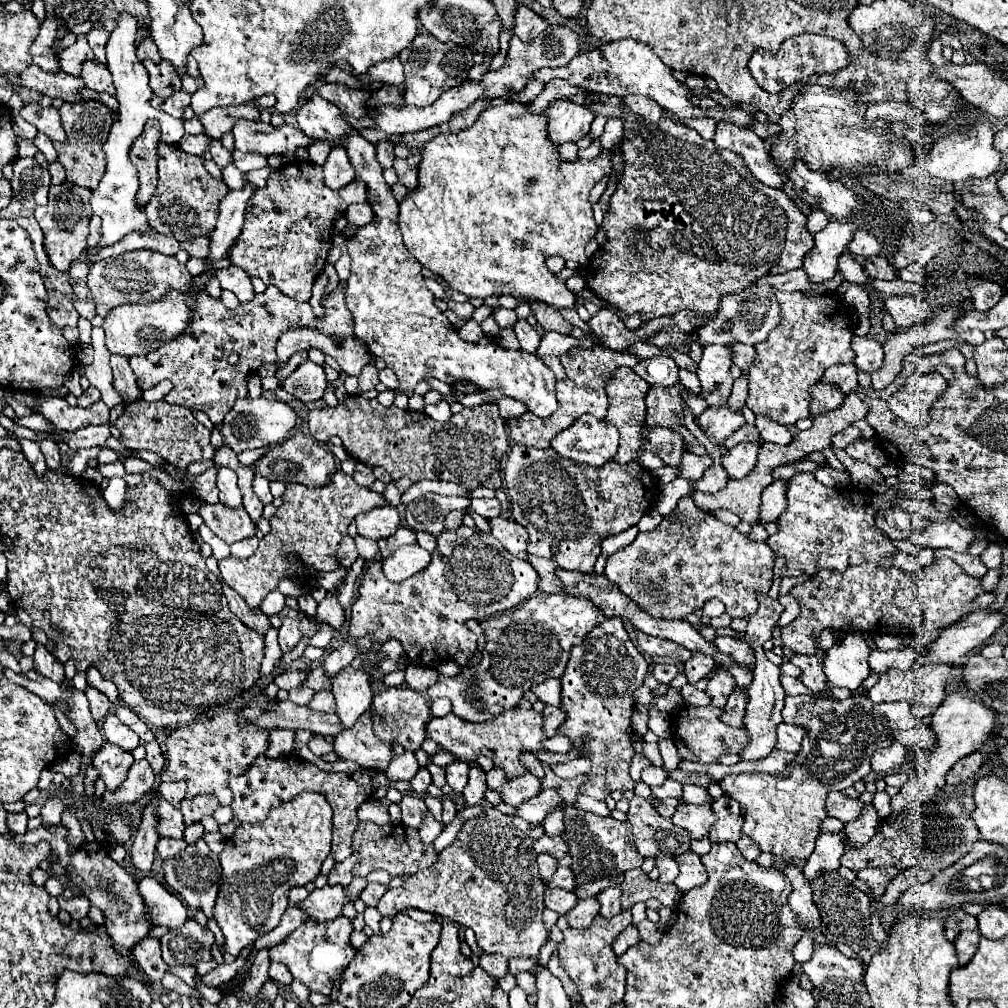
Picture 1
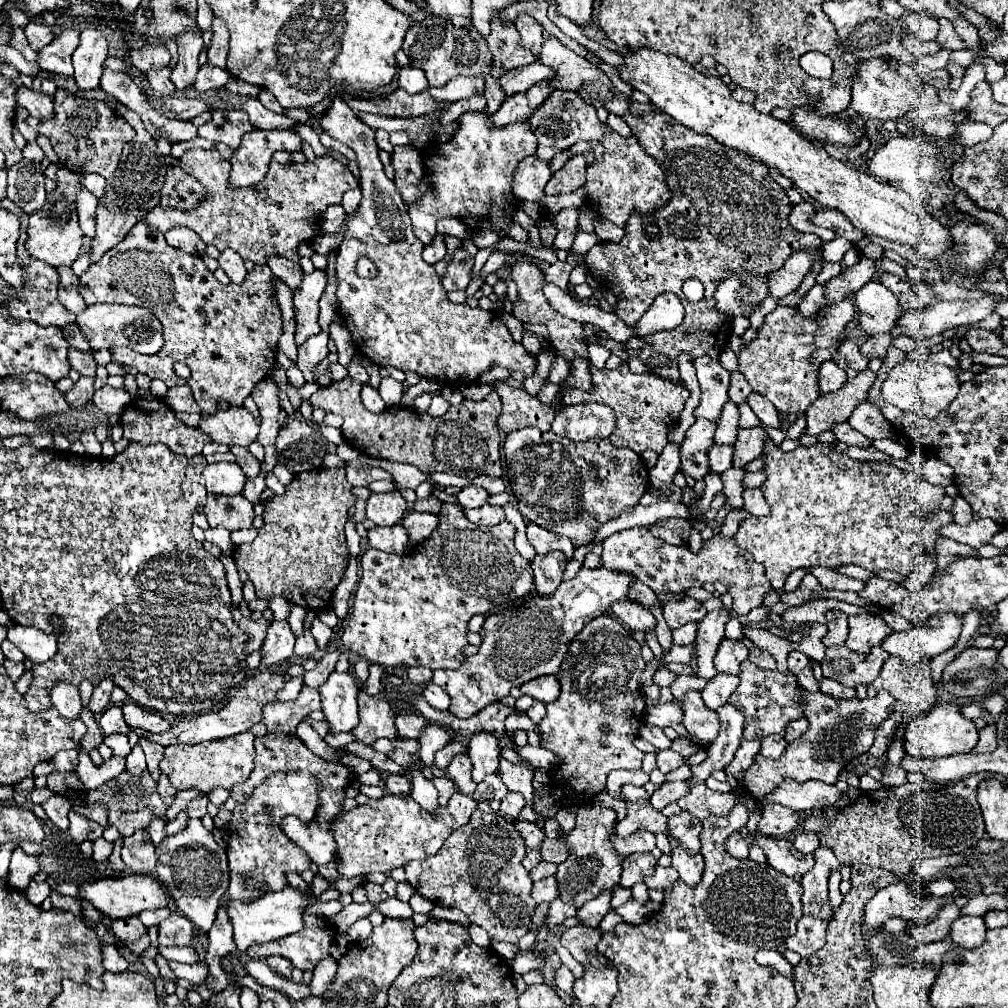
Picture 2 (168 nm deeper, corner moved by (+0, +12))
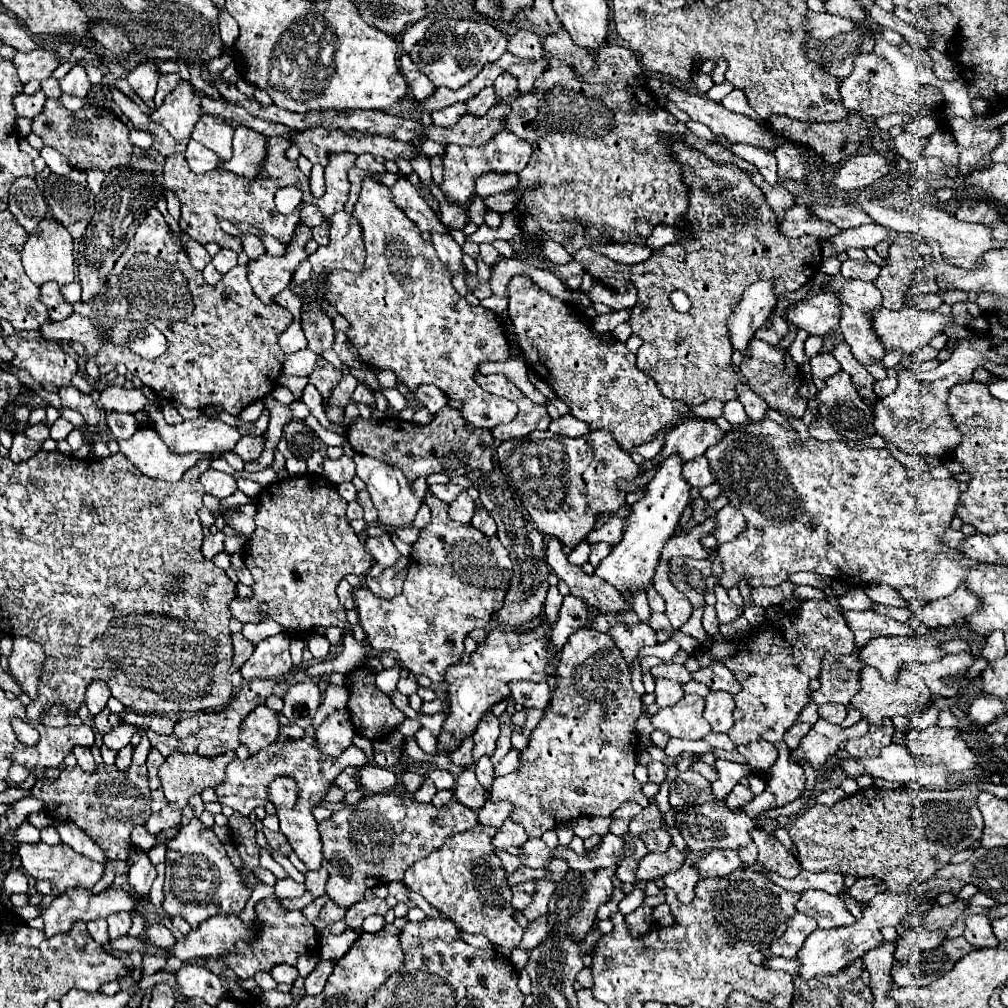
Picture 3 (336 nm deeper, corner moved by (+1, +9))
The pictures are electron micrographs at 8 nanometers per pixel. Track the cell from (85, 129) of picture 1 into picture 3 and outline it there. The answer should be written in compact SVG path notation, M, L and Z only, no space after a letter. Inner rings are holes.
M47 99L43 111L33 117L31 131L39 135L45 145L57 149L63 157L69 159L75 169L81 171L101 169L103 173L109 173L115 167L127 165L133 155L127 125L107 107L85 107L71 113L59 99Z

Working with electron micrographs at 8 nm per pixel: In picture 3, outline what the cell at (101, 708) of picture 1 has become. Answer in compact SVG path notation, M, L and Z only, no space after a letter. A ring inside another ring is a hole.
M101 679L91 681L87 691L85 691L85 703L87 703L91 715L97 715L99 711L103 711L109 697L111 697L111 691L109 691L105 681L101 681Z

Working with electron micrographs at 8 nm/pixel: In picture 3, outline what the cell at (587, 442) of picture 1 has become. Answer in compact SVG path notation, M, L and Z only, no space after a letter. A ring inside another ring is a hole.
M567 413L567 415L561 415L559 419L551 421L549 431L555 435L563 435L563 437L581 437L581 435L589 433L589 425L581 423L577 417Z

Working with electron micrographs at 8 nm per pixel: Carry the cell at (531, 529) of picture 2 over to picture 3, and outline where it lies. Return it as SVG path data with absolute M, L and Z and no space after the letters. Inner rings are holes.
M551 539L547 543L547 563L553 569L553 573L565 581L571 589L571 595L583 599L587 605L599 609L601 613L621 613L627 611L627 601L623 595L603 581L597 575L585 575L581 567L575 567L567 561L567 557L561 551L563 543L559 539Z

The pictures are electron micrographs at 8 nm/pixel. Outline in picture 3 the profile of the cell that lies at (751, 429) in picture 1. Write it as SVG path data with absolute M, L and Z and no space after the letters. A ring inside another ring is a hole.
M737 399L725 403L725 407L723 407L723 417L725 417L731 425L741 425L741 423L747 421L747 415L745 415L745 411L743 411L743 407L741 407L741 403L739 403Z

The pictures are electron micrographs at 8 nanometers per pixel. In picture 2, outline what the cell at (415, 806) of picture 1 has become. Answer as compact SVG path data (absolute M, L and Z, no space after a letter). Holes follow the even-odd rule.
M390 774L390 776L384 778L384 782L386 782L386 790L388 790L390 794L408 796L408 794L412 792L410 780L408 780L406 776L402 776L402 774Z

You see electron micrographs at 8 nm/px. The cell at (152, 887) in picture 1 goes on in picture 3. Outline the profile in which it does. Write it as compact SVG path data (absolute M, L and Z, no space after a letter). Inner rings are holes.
M73 887L73 889L67 889L63 895L59 895L57 899L51 901L51 905L47 905L41 913L43 917L43 933L45 937L53 937L53 935L59 935L59 933L67 933L71 929L71 925L75 921L93 921L93 919L107 919L111 913L117 913L117 911L133 911L141 905L141 901L137 901L135 897L131 897L129 893L125 893L123 889L115 889L115 887L107 887L103 893L99 895L93 895L89 889L83 889L83 887Z

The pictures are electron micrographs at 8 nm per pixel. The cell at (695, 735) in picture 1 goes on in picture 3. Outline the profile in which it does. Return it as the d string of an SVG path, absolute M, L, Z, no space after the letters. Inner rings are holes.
M685 695L675 705L659 709L651 723L655 729L667 731L679 739L701 739L711 733L709 723L703 719L705 701L699 695Z

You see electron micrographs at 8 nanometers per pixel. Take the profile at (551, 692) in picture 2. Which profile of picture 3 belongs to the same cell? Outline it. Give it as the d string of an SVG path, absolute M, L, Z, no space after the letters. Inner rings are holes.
M513 681L509 683L511 699L523 707L547 707L549 705L549 687L547 683L535 681Z

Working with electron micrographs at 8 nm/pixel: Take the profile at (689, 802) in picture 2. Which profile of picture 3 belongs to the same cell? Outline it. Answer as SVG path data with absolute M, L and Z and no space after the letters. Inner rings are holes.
M691 769L677 773L669 787L669 803L673 807L679 809L685 805L701 805L707 801L713 801L713 791L711 783L705 777Z

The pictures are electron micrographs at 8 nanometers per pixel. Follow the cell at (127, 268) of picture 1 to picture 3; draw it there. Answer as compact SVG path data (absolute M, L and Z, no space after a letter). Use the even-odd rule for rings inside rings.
M157 207L149 209L147 217L137 227L135 237L129 241L123 255L117 259L109 275L109 299L97 299L97 303L75 303L73 311L91 319L97 327L109 329L117 321L147 321L153 323L167 337L167 351L159 359L143 359L127 345L103 343L95 355L97 365L123 363L133 377L141 379L157 397L167 401L179 401L189 409L205 409L209 405L221 405L229 415L239 415L245 407L265 399L279 379L279 369L285 361L285 353L277 343L277 337L291 325L293 315L273 303L263 305L257 301L249 281L245 279L245 265L237 265L217 285L207 285L201 271L193 269L185 249L175 241L167 221Z

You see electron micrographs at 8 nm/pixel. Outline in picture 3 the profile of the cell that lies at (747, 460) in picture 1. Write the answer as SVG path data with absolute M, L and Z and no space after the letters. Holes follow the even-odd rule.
M703 455L697 457L697 459L691 459L689 463L683 465L681 477L683 477L693 489L697 489L697 487L707 487L707 485L711 485L713 479L715 479L713 473L709 471L709 463L707 463L707 459L705 459Z

